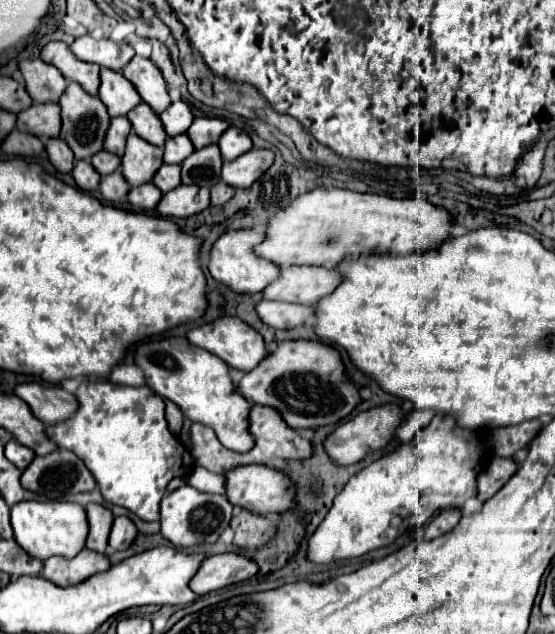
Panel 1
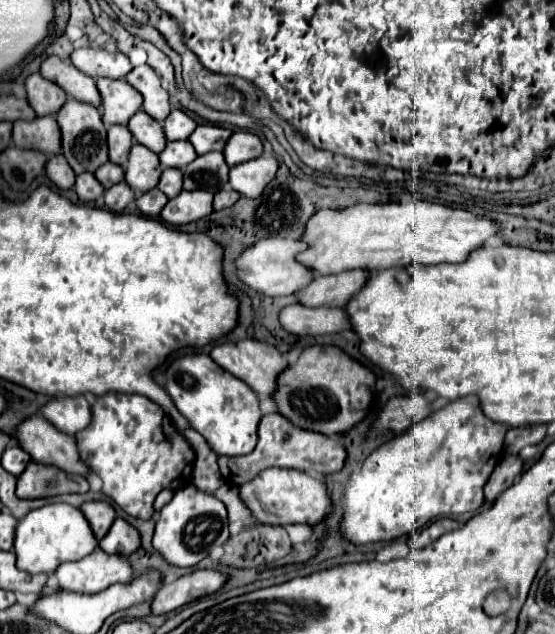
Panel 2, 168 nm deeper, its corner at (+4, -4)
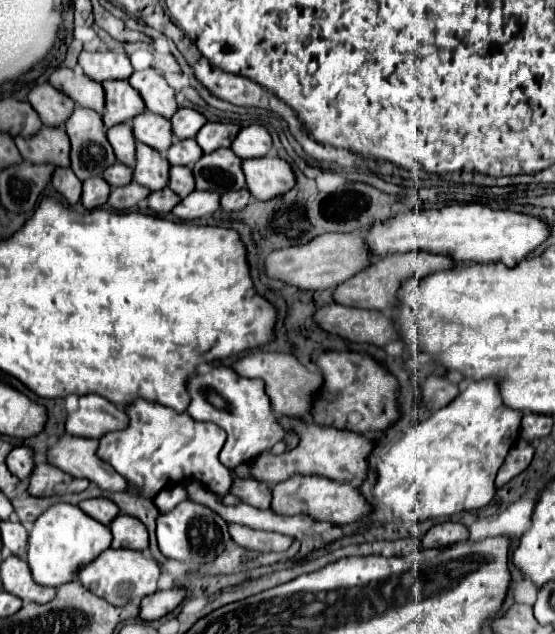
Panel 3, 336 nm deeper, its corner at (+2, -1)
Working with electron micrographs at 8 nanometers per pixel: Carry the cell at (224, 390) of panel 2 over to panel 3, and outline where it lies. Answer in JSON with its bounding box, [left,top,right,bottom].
[186,366,298,470]

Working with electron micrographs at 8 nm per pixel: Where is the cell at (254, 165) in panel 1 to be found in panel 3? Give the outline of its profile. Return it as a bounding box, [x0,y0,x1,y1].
[242,156,296,200]

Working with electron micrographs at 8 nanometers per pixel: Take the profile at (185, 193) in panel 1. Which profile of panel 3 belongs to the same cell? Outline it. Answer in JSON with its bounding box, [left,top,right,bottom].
[172,190,220,220]

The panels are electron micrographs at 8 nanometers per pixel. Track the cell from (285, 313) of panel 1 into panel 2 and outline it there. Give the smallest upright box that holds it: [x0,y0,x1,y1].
[278,303,350,335]

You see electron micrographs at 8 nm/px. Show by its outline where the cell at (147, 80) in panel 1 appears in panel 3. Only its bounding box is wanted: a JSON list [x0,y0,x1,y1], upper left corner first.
[128,68,178,118]

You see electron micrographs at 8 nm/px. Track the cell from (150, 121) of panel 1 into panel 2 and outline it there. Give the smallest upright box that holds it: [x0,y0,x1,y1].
[128,111,166,153]

